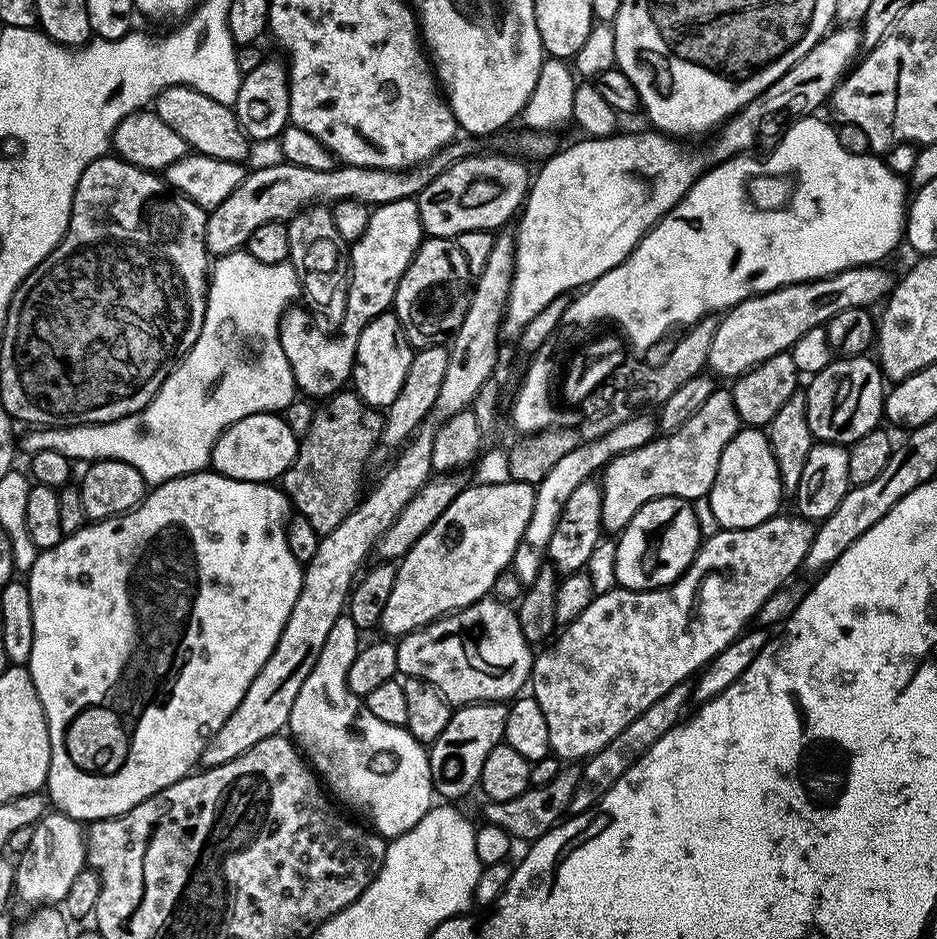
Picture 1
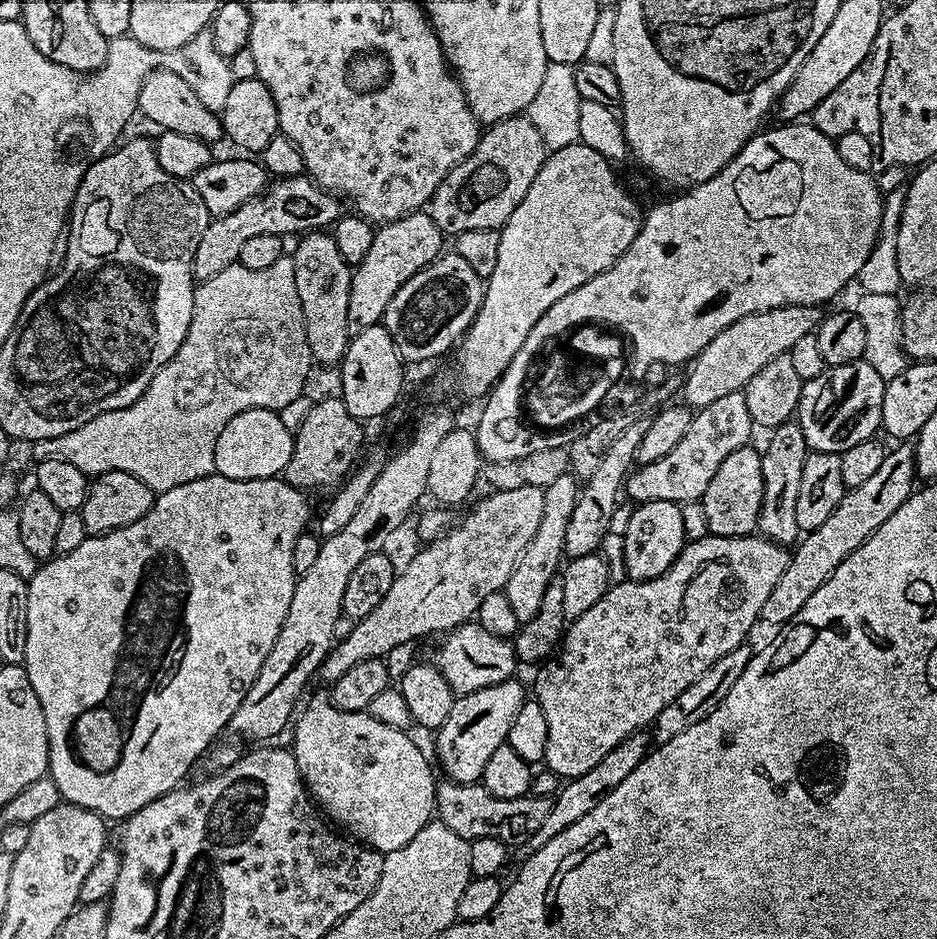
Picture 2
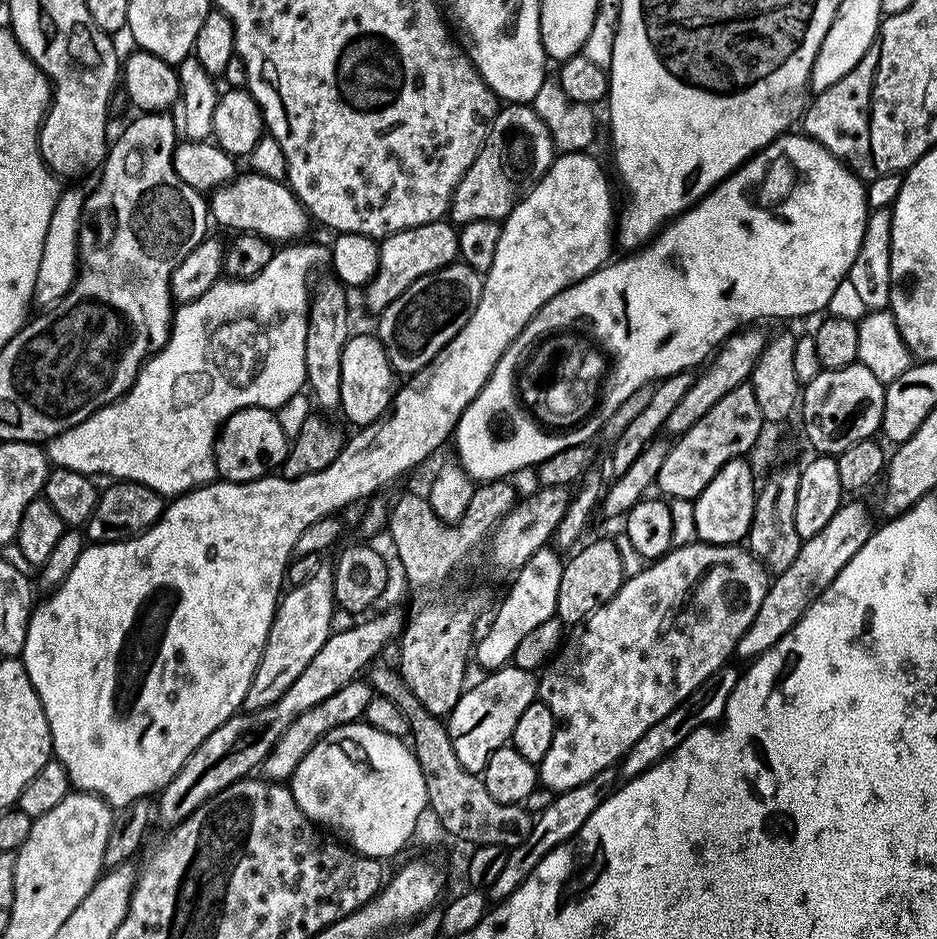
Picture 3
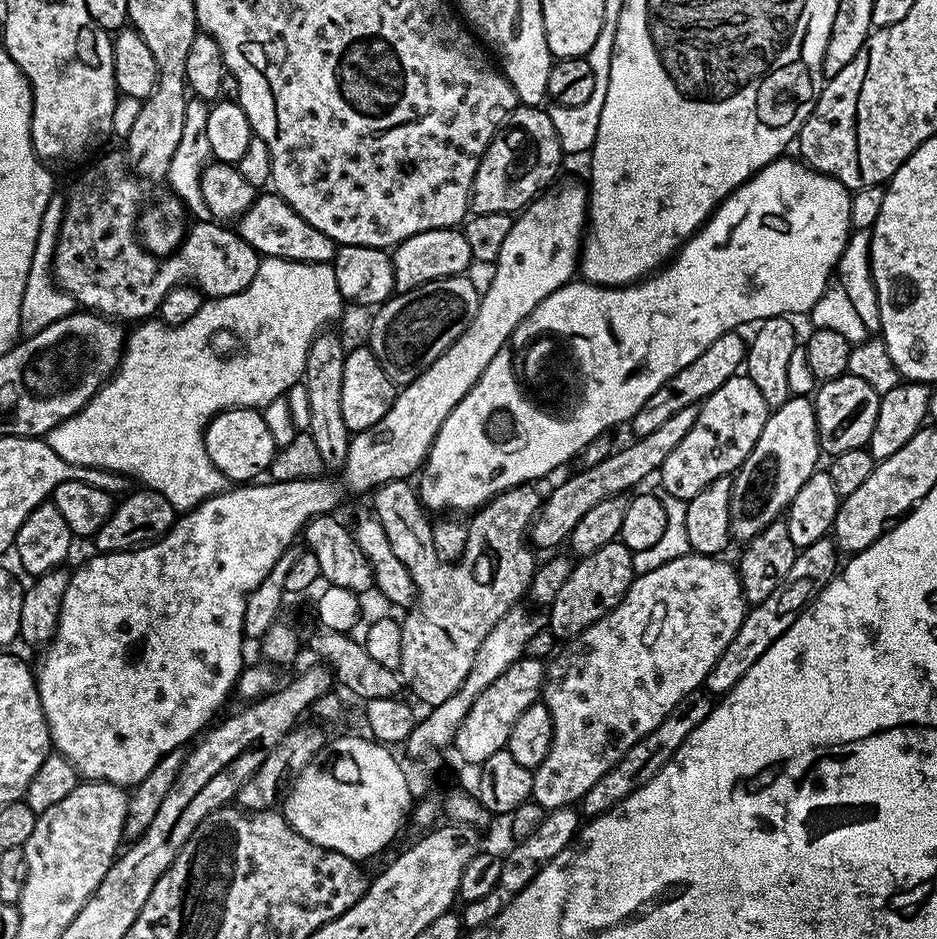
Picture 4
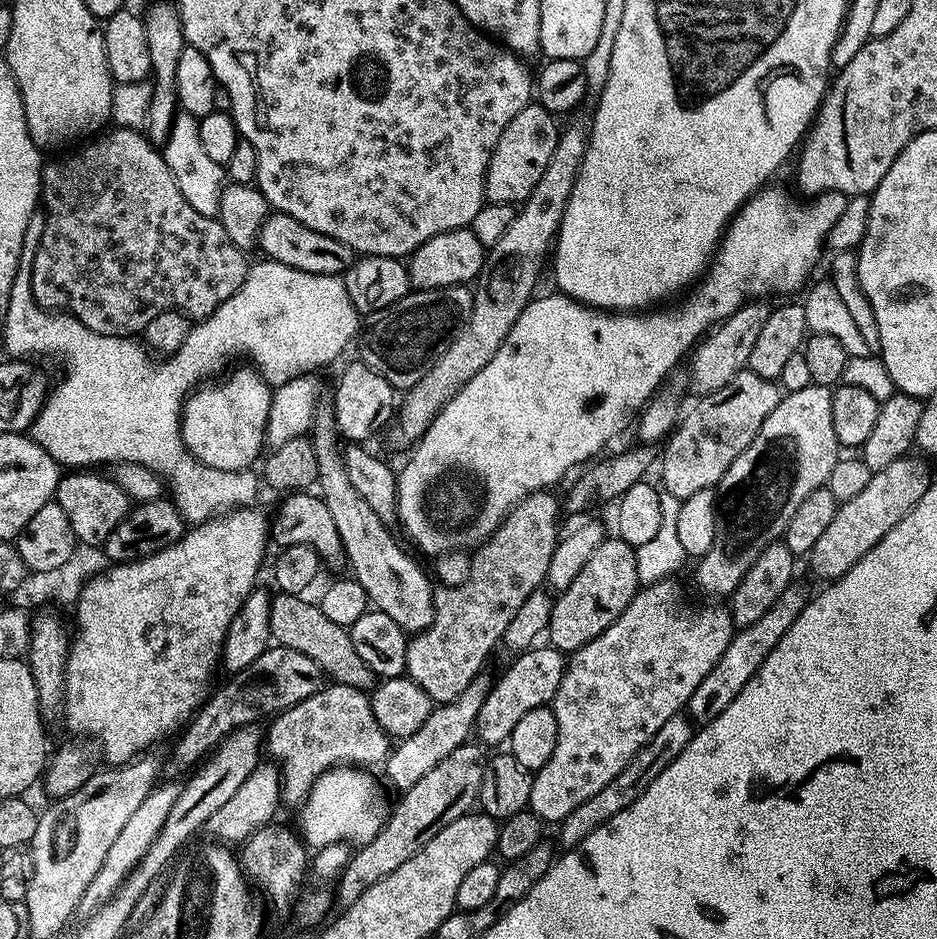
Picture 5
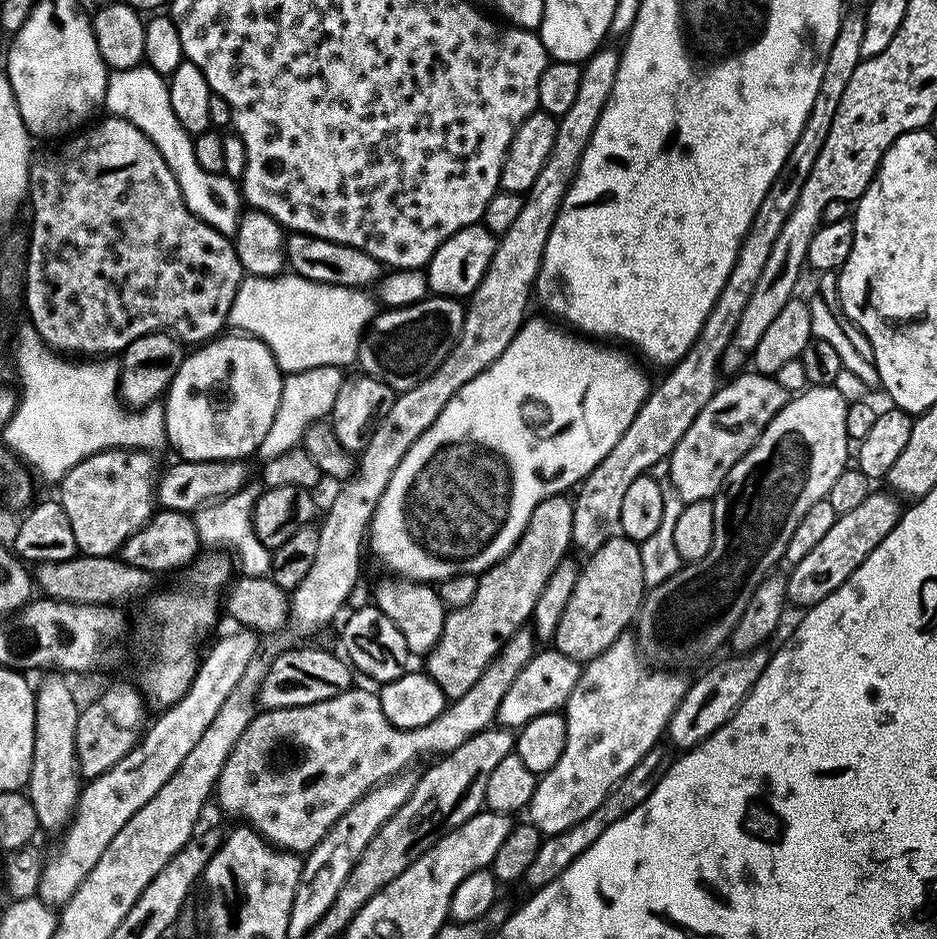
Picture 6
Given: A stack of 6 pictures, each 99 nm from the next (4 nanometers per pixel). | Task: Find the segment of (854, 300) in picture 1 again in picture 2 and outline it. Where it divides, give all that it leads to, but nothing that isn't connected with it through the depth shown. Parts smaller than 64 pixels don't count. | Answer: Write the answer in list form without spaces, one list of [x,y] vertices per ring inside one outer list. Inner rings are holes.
[[[787,304],[771,308],[765,312],[755,312],[749,316],[738,318],[726,330],[722,330],[691,361],[692,369],[682,380],[683,403],[693,410],[710,406],[717,398],[725,394],[734,394],[766,366],[766,362],[778,358],[778,354],[792,351],[798,338],[806,338],[806,334],[814,331],[822,319],[822,312],[815,304]],[[684,396],[684,397],[683,397]]]

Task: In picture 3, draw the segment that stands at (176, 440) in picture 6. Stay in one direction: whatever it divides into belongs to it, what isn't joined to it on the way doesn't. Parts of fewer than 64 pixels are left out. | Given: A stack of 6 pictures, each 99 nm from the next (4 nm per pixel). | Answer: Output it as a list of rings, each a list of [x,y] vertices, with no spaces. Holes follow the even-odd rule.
[[[243,408],[238,410],[224,423],[219,436],[216,437],[216,471],[225,481],[245,484],[251,480],[260,480],[273,470],[279,469],[288,456],[290,436],[284,433],[280,420],[271,408]]]

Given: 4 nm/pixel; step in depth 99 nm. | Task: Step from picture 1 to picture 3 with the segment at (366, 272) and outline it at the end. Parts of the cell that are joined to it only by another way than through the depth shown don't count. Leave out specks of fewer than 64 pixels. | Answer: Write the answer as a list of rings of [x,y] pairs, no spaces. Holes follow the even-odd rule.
[[[447,219],[394,232],[383,237],[378,247],[380,267],[362,292],[364,304],[373,314],[384,312],[386,306],[390,306],[390,302],[394,302],[394,298],[398,298],[398,294],[402,294],[402,290],[409,288],[415,280],[453,263],[460,255],[457,229]]]

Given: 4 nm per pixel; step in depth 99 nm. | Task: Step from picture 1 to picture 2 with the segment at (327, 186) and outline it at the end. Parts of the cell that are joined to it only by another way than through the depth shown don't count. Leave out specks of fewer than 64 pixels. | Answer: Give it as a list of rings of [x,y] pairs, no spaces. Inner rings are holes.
[[[307,174],[273,179],[259,196],[250,198],[250,202],[242,202],[242,206],[238,206],[238,210],[225,216],[209,219],[206,230],[202,230],[202,238],[198,238],[198,250],[194,250],[192,275],[197,281],[203,282],[214,278],[214,274],[222,274],[222,270],[226,270],[239,261],[242,245],[249,238],[256,237],[257,234],[274,234],[292,238],[297,234],[327,229],[340,219],[342,215],[340,204],[342,205],[342,200],[337,193],[328,191]]]

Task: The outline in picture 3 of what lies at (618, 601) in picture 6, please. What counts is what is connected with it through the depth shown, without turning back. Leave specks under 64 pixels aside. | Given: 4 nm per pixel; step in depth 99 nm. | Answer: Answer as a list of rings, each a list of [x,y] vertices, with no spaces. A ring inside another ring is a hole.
[[[615,539],[590,540],[583,546],[577,547],[569,555],[573,555],[572,557],[567,557],[562,570],[555,617],[564,626],[583,624],[590,614],[594,614],[594,610],[598,610],[603,604],[610,602],[610,598],[614,598],[614,594],[618,594],[618,590],[625,582],[622,554],[618,552]]]

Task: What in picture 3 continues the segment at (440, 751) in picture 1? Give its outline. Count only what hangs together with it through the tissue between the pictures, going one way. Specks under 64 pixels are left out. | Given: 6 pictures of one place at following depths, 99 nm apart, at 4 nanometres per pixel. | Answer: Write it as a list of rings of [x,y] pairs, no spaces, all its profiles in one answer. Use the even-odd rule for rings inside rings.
[[[505,666],[489,671],[476,685],[469,687],[460,696],[458,703],[452,708],[446,717],[446,727],[450,738],[452,739],[452,749],[456,751],[457,758],[464,762],[467,761],[468,752],[472,756],[487,757],[488,753],[501,747],[502,742],[508,742],[512,739],[512,731],[522,716],[522,710],[526,706],[537,703],[538,700],[538,680],[531,671],[518,669],[513,666]]]

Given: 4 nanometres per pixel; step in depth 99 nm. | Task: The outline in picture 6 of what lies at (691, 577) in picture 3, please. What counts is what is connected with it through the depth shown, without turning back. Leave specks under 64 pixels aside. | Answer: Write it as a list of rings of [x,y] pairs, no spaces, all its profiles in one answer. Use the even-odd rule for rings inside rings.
[[[631,635],[619,636],[602,654],[587,661],[581,667],[578,682],[574,682],[574,690],[570,690],[570,698],[562,709],[566,722],[566,746],[562,750],[562,758],[554,762],[550,771],[543,773],[536,781],[536,789],[526,809],[527,819],[544,836],[553,836],[562,830],[570,830],[586,814],[598,810],[602,802],[610,794],[612,787],[648,753],[651,748],[661,743],[667,733],[668,723],[678,710],[682,698],[688,692],[689,677],[680,670],[665,670],[649,666],[640,649],[636,647]]]

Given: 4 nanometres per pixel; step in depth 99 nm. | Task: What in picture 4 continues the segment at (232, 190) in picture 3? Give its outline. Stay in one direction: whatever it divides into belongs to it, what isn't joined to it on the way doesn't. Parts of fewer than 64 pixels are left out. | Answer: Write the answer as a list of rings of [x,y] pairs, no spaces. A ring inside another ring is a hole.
[[[271,190],[257,195],[252,205],[240,215],[238,231],[240,237],[250,242],[250,246],[254,246],[254,250],[264,258],[273,256],[307,264],[326,264],[336,259],[338,245],[326,238],[322,230],[314,230],[314,226],[306,223],[283,198]]]

